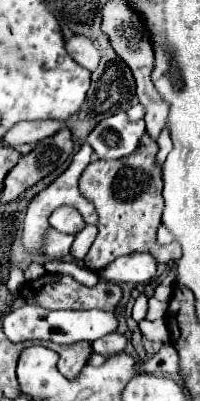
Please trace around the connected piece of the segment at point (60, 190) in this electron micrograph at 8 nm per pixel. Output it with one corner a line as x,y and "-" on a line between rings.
83,143
81,149
73,155
73,161
71,161
69,169
67,169
63,175
59,175
47,189
43,189
41,193
37,193
37,195
33,197
33,201
29,203
27,213
25,213
25,221
23,221
23,235
21,235
21,243
23,243
23,247
25,247
25,251
27,251
29,255
41,255
41,249
43,249
43,243
45,243
45,233
47,233
47,229
49,229
49,223
47,223
47,221
49,221
49,215
51,215
57,207
71,205
71,207
75,207
75,209
83,215
85,221
97,221
95,205
93,205
87,197
83,197
83,193
79,191
79,177
81,177
83,169
91,163
91,159
93,159
93,147
91,147
89,143

